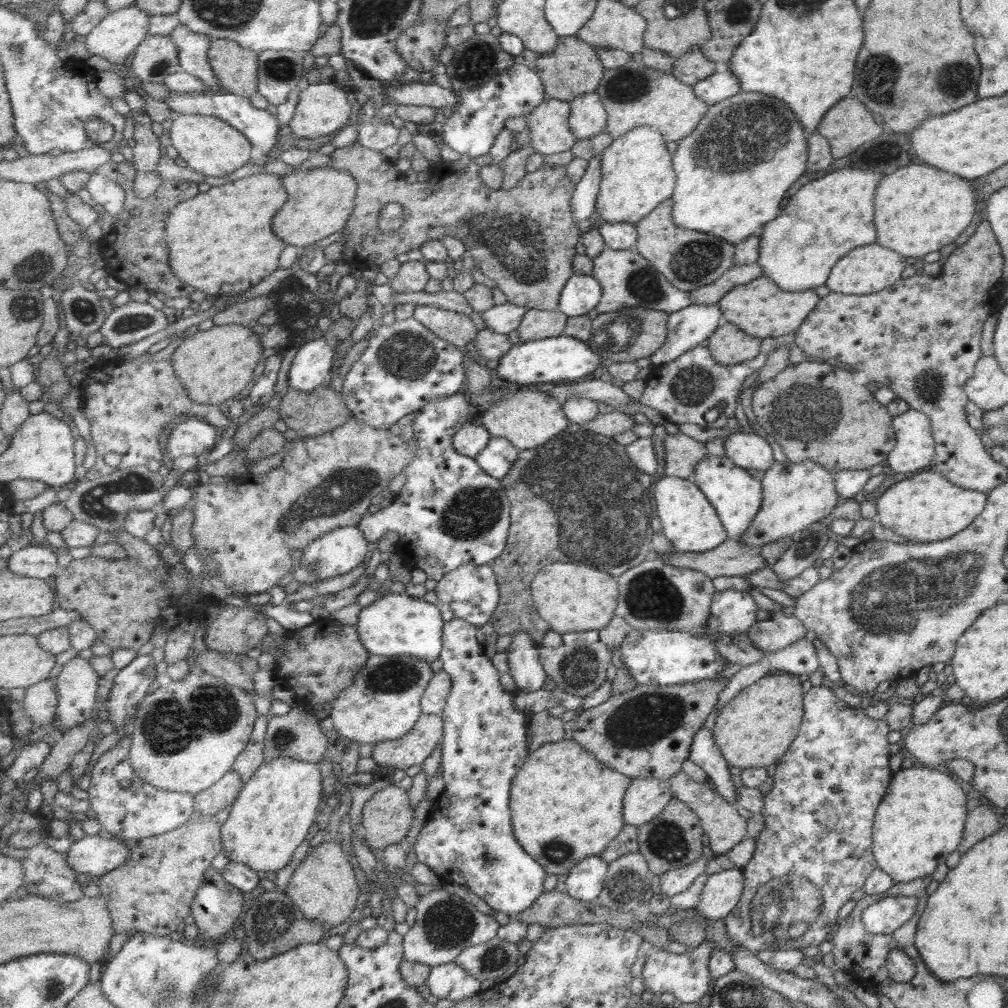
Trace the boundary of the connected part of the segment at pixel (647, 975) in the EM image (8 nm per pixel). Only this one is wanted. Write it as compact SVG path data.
M705 938L691 953L676 954L655 949L648 955L642 974L647 988L655 993L672 993L678 998L679 1004L700 1002L702 996L710 990L711 972L708 972L708 960L714 949L714 941Z

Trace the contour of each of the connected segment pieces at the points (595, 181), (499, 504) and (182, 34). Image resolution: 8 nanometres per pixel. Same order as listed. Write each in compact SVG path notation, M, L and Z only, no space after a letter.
M597 156L592 158L584 179L577 183L577 193L574 196L574 216L577 217L577 223L584 233L590 232L595 227L602 178L604 178L604 159Z
M458 393L433 400L426 408L422 408L421 413L412 421L415 438L419 440L419 455L404 470L409 476L404 490L395 495L390 506L366 515L360 524L372 543L377 543L388 530L398 532L401 541L399 552L403 555L405 566L410 570L425 570L430 579L438 582L466 564L492 565L508 548L513 526L513 504L501 479L486 472L476 457L466 456L456 447L457 432L476 413L475 404L470 401L469 396Z
M180 25L172 34L181 49L183 70L201 78L212 90L223 92L217 71L209 57L212 37L194 32L189 26Z

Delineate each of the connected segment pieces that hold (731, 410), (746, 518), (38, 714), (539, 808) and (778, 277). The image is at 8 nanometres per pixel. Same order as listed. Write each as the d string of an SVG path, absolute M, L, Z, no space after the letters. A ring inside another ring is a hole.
M694 347L674 362L657 365L656 370L653 370L652 366L652 374L645 378L647 387L640 403L659 411L668 422L678 425L690 422L706 428L726 427L728 418L732 418L736 413L736 396L744 380L750 374L754 374L758 368L765 366L766 359L767 355L761 353L740 364L724 365L715 360L708 347ZM720 402L726 405L724 413L719 415L714 422L708 423L704 415Z
M708 453L697 466L695 481L701 485L702 492L717 509L721 523L725 524L725 531L731 539L738 539L744 535L752 522L756 520L757 512L764 502L763 485L760 480L754 479L745 468L740 468L729 457L715 456Z
M56 679L36 684L28 690L27 700L24 703L26 715L31 718L34 726L54 724L61 699Z
M572 740L550 743L534 751L525 767L516 775L513 784L514 828L520 844L538 856L549 874L569 875L573 868L589 856L601 854L622 834L625 821L625 798L633 784L633 777L609 764L604 764L584 745Z
M842 168L838 172L826 174L820 180L804 184L786 208L766 223L760 231L760 250L757 264L762 267L763 277L771 278L782 290L800 292L822 286L827 281L831 269L853 248L874 243L874 190L882 174L862 172L854 168Z

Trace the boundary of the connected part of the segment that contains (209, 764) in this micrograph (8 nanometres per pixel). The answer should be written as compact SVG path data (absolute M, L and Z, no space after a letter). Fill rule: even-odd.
M194 666L186 679L160 687L139 705L139 712L129 733L133 738L130 760L134 769L137 769L142 780L158 788L191 792L195 796L199 792L208 791L235 769L238 758L241 758L242 752L252 742L258 719L261 718L254 704L255 699L245 689L227 684L220 677L205 672L200 666Z

